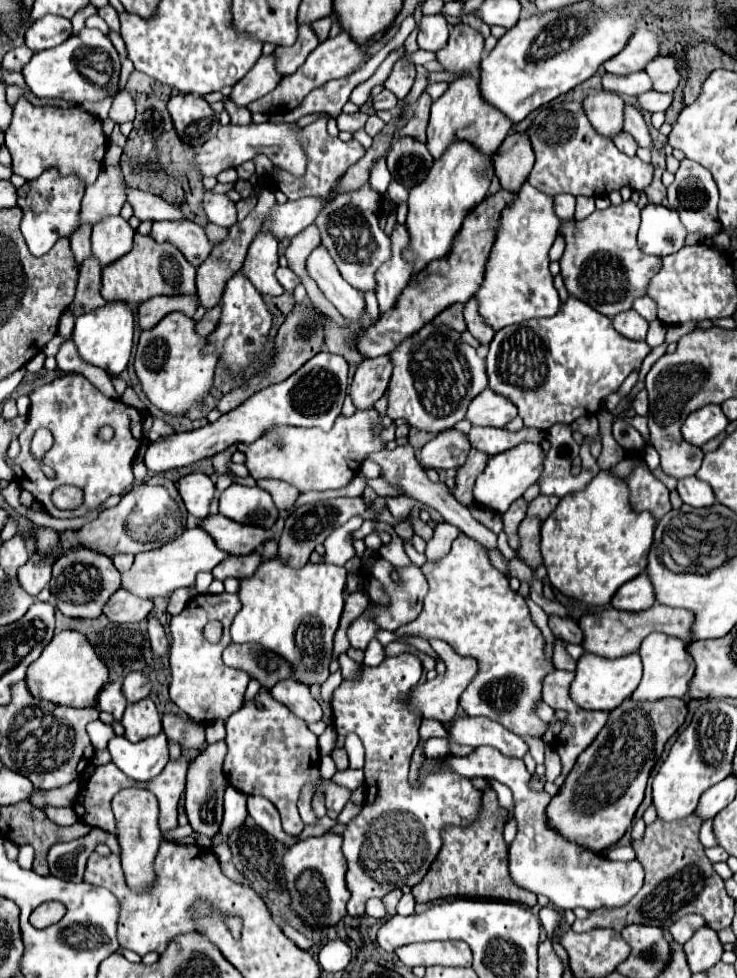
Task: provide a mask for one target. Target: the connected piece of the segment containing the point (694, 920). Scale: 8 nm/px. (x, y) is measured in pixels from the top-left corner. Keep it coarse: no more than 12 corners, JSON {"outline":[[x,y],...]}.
{"outline":[[688,914],[670,926],[678,944],[686,940],[706,922],[698,914]]}

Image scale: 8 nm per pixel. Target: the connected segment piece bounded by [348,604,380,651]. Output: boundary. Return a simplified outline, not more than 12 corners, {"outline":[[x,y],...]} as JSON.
{"outline":[[372,604],[348,628],[350,646],[365,651],[380,626]]}

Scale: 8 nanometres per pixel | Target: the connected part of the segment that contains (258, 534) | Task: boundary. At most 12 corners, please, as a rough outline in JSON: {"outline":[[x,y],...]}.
{"outline":[[220,514],[198,522],[220,550],[250,554],[272,530],[238,524]]}

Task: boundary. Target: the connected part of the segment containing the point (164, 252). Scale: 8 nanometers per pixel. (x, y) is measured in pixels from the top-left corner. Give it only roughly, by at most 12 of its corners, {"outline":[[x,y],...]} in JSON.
{"outline":[[134,234],[102,268],[102,298],[130,306],[196,294],[196,268],[174,244]]}

